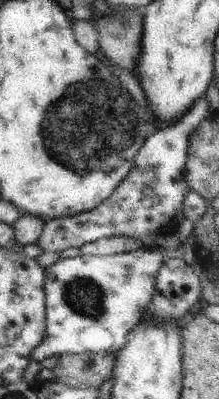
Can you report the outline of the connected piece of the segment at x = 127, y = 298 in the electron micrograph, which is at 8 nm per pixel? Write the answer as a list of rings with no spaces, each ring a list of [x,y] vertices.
[[[138,249],[129,253],[118,253],[97,257],[80,255],[71,259],[60,259],[45,270],[45,321],[46,332],[40,344],[31,352],[32,360],[42,362],[50,356],[64,353],[95,352],[115,355],[122,350],[135,326],[141,321],[148,304],[154,296],[156,275],[165,258],[160,250]]]

